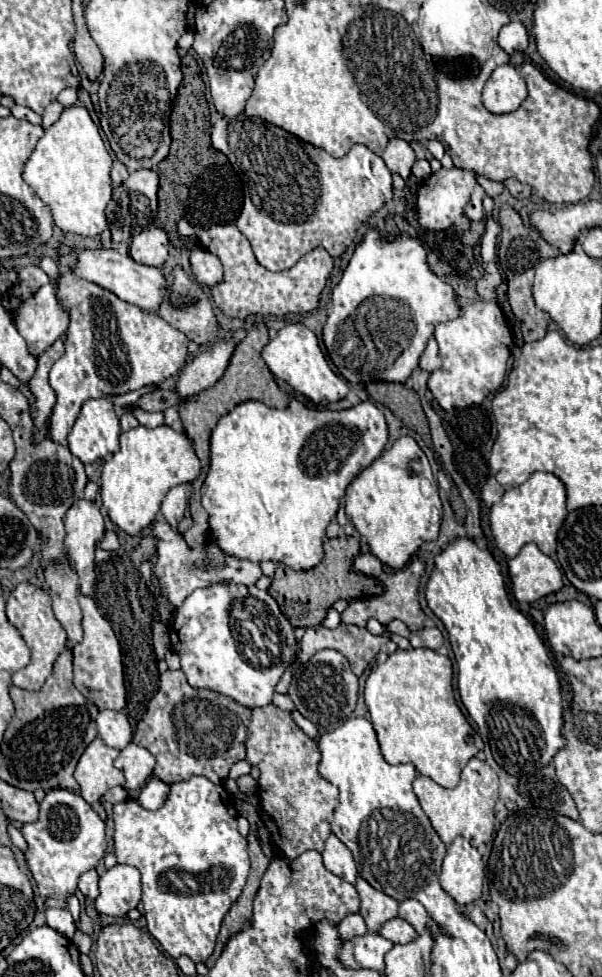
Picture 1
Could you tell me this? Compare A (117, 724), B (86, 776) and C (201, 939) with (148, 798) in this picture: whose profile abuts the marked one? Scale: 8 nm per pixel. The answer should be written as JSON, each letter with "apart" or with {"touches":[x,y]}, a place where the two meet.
{"A":"apart","B":"apart","C":{"touches":[157,808]}}

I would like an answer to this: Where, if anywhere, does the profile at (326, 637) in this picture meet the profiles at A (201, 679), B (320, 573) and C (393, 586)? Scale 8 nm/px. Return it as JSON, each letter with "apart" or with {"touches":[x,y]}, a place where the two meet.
{"A":{"touches":[298,649]},"B":{"touches":[312,626]},"C":{"touches":[353,624]}}

